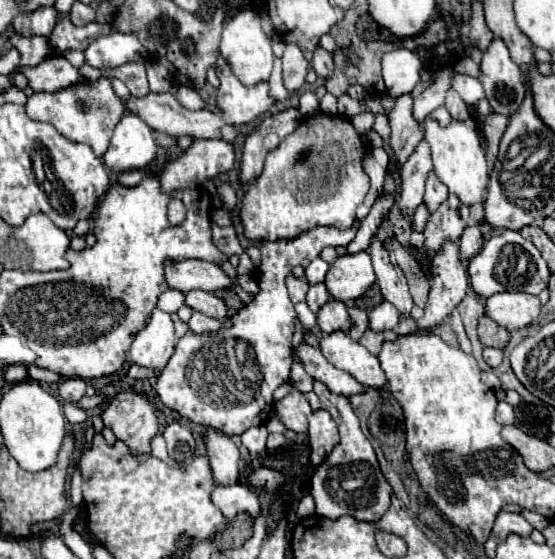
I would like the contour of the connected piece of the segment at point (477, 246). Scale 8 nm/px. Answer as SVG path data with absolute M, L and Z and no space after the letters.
M469 226L465 228L465 232L459 238L459 256L463 262L471 260L483 246L483 236L479 226Z

